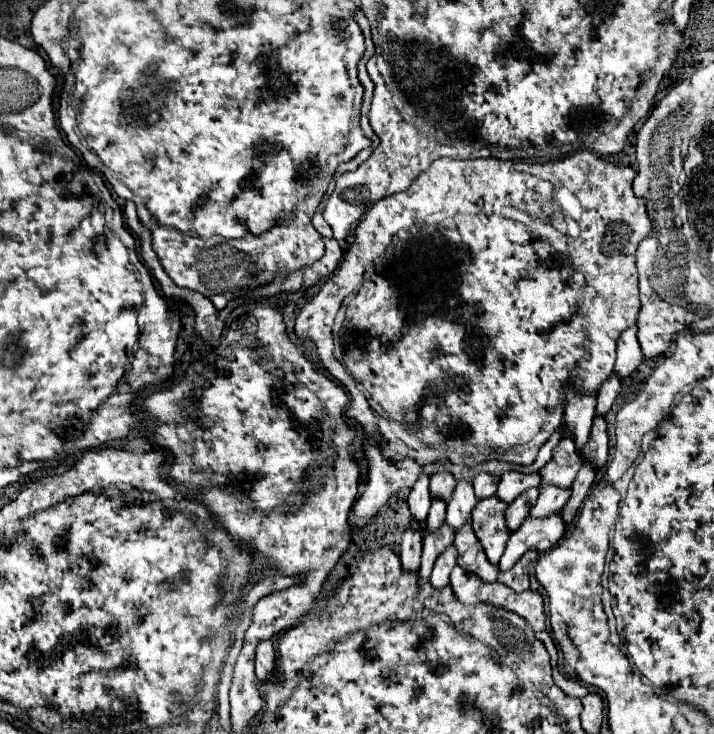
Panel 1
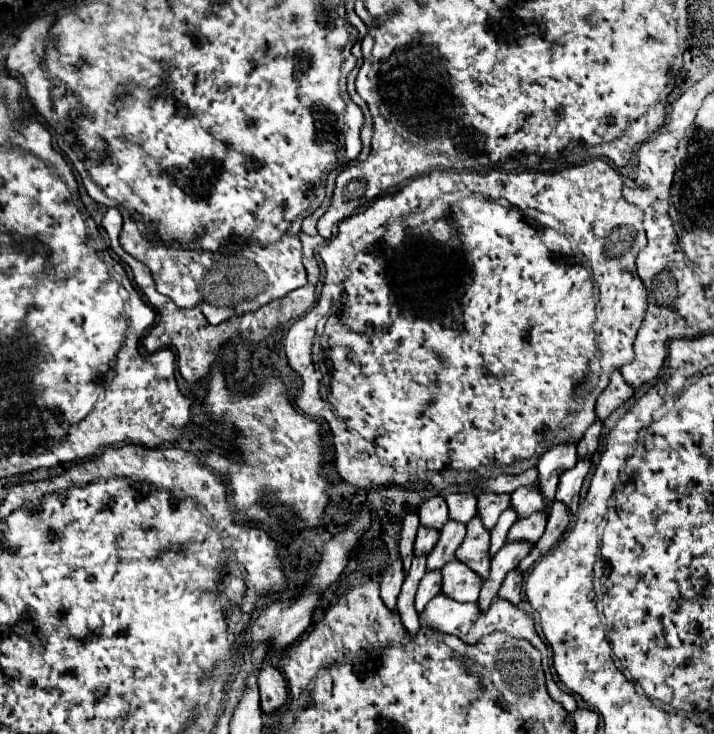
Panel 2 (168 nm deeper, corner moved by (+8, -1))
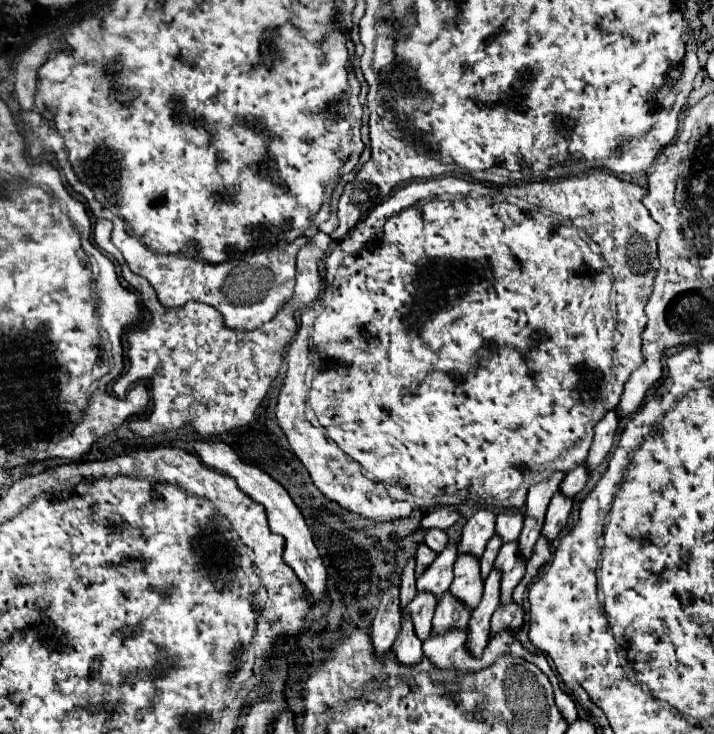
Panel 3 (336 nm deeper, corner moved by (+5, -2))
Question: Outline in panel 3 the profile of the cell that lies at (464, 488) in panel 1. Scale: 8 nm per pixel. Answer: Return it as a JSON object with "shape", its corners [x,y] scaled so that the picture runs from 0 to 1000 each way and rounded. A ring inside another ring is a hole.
{"shape":[[[627,738],[627,744],[611,757],[611,763],[599,771],[599,777],[585,787],[585,804],[602,804],[613,815],[630,801],[633,793],[633,771],[641,757],[641,741]]]}

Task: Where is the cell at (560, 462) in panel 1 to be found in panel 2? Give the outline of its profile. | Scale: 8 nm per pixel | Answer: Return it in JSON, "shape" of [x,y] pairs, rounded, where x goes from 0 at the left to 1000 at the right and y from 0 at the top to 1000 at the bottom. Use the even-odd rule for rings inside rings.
{"shape":[[[746,658],[741,663],[730,663],[721,672],[716,672],[716,688],[718,696],[724,699],[724,707],[741,704],[741,699],[752,699],[763,691],[763,680],[755,669],[755,663]]]}

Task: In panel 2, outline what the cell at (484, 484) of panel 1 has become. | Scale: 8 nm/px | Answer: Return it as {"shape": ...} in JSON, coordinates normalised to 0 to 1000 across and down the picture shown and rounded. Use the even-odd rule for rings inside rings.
{"shape":[[[634,672],[623,677],[623,685],[629,691],[629,707],[657,713],[657,707],[668,699],[668,680],[662,674],[646,674]]]}

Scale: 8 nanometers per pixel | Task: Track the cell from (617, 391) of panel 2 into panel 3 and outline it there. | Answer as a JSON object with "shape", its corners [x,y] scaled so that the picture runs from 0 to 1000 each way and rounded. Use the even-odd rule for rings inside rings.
{"shape":[[[854,559],[835,580],[832,580],[832,602],[829,602],[829,610],[826,610],[826,619],[821,624],[821,632],[824,632],[824,643],[829,643],[832,638],[838,638],[843,632],[843,627],[849,624],[849,619],[854,616],[857,610],[857,602],[860,602],[860,591],[863,591],[863,583],[866,583],[866,575],[868,575],[868,567],[860,559]]]}

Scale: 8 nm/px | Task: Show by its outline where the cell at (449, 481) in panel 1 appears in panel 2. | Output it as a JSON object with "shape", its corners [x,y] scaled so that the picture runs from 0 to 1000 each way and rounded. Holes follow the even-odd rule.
{"shape":[[[609,674],[609,677],[598,680],[598,683],[592,683],[592,688],[587,693],[587,710],[590,710],[590,715],[595,715],[601,721],[618,723],[623,710],[626,710],[623,680],[618,674]]]}

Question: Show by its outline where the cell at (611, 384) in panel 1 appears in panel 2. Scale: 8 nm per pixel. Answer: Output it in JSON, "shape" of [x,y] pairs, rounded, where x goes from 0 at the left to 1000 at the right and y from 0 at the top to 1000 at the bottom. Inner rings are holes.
{"shape":[[[831,576],[819,595],[811,601],[808,606],[808,620],[811,620],[811,628],[814,625],[828,625],[828,620],[836,614],[836,606],[839,606],[839,593],[842,593],[842,584],[845,584],[845,576]]]}

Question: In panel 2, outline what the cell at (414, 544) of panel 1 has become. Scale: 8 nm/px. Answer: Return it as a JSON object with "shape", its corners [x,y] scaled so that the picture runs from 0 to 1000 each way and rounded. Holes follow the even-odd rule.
{"shape":[[[556,762],[548,775],[542,775],[542,781],[536,783],[534,789],[534,816],[536,822],[542,824],[542,830],[553,830],[553,822],[556,822],[556,811],[559,811],[559,802],[564,797],[564,772],[562,772],[562,764]]]}

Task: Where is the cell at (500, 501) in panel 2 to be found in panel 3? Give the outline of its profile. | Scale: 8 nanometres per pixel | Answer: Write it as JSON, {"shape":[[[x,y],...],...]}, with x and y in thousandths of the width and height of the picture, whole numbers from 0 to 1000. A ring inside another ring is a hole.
{"shape":[[[669,695],[650,717],[647,733],[641,738],[641,752],[658,752],[672,760],[683,736],[692,730],[692,719],[695,700],[686,695]]]}

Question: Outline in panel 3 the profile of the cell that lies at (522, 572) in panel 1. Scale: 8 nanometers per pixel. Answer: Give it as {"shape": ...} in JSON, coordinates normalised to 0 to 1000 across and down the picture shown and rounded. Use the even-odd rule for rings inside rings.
{"shape":[[[717,817],[695,828],[689,839],[689,858],[700,858],[700,853],[717,853],[717,858],[725,858],[731,847],[734,847],[734,828]]]}

